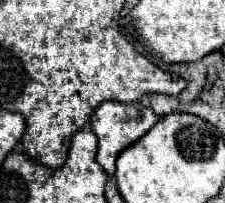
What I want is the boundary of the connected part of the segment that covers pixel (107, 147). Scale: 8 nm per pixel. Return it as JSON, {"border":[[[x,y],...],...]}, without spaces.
{"border":[[[106,101],[106,103],[102,103],[94,111],[92,121],[90,121],[92,123],[92,131],[98,137],[98,155],[96,155],[96,161],[102,165],[102,169],[108,175],[114,175],[118,155],[126,147],[130,147],[132,143],[136,143],[146,131],[150,131],[156,121],[158,121],[158,117],[154,115],[154,111],[150,107],[144,107],[138,101],[134,101],[134,103],[114,103],[114,101]]]}

